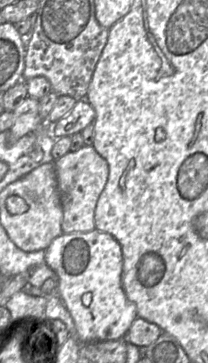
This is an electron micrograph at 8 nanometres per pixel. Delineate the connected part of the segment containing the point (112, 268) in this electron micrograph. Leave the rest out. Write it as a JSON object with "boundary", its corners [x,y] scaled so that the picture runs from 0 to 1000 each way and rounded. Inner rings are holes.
{"boundary":[[[471,634],[298,645],[216,689],[216,722],[274,758],[274,810],[351,876],[385,948],[596,931],[663,868],[591,799],[587,686],[538,647]]]}

